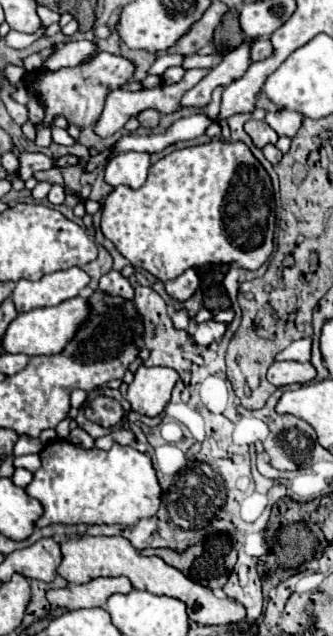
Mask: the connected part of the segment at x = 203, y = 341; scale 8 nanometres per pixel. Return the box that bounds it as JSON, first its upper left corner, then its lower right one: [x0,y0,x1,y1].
[191,321,227,347]

